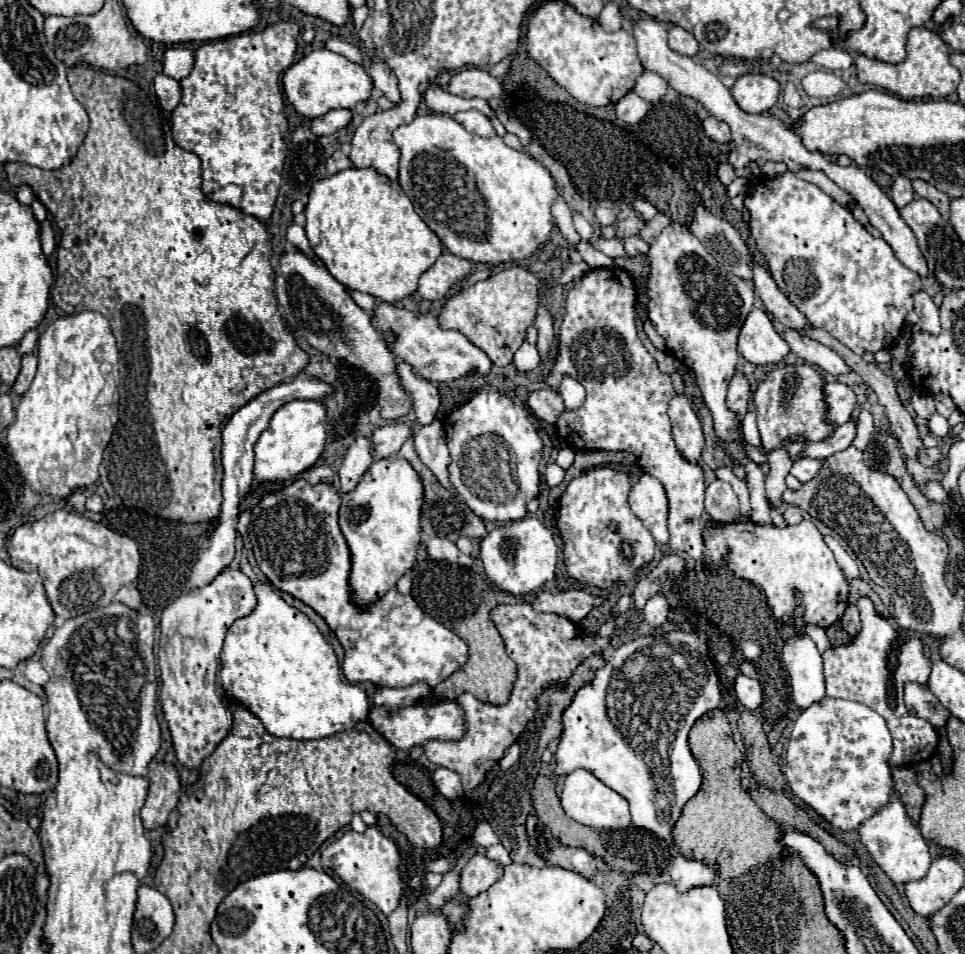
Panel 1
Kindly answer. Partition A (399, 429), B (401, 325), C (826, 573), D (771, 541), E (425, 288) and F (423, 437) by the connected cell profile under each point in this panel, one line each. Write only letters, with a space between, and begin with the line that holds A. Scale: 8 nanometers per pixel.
A
B
C D
E
F

